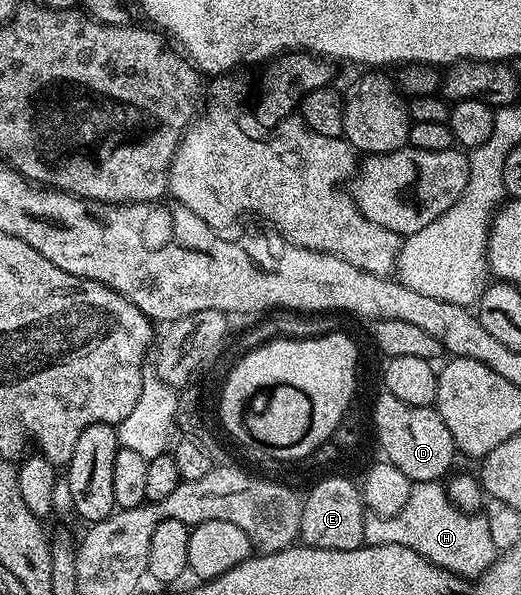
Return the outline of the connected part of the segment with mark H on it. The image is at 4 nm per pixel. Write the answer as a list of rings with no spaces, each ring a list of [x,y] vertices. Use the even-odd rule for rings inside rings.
[[[439,481],[415,483],[407,504],[392,517],[367,515],[364,522],[366,544],[408,546],[438,568],[447,568],[463,578],[477,578],[494,563],[496,549],[492,540],[491,522],[485,515],[462,511],[450,500]]]

